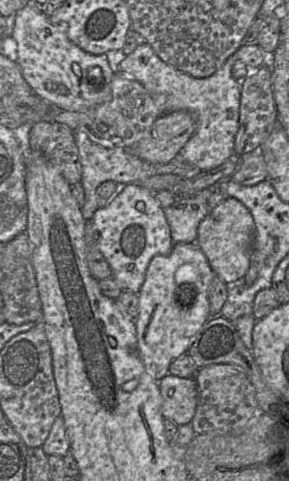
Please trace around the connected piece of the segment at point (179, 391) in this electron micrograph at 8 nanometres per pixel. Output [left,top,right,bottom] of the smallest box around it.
[159,374,198,426]

